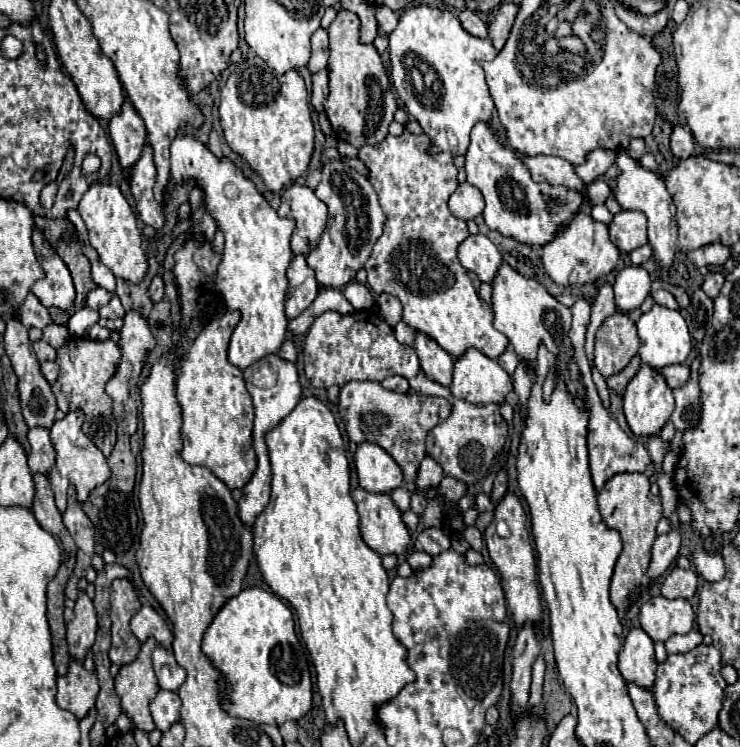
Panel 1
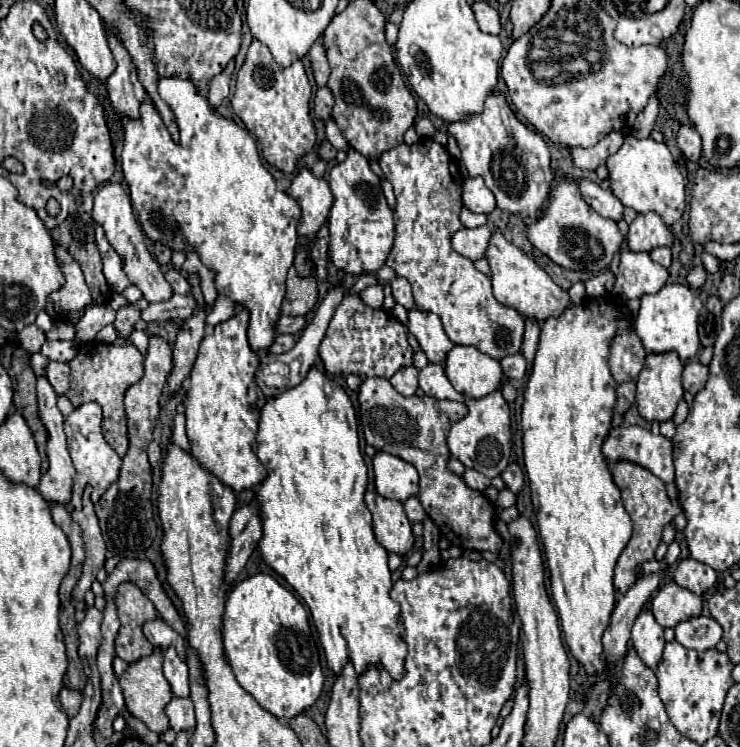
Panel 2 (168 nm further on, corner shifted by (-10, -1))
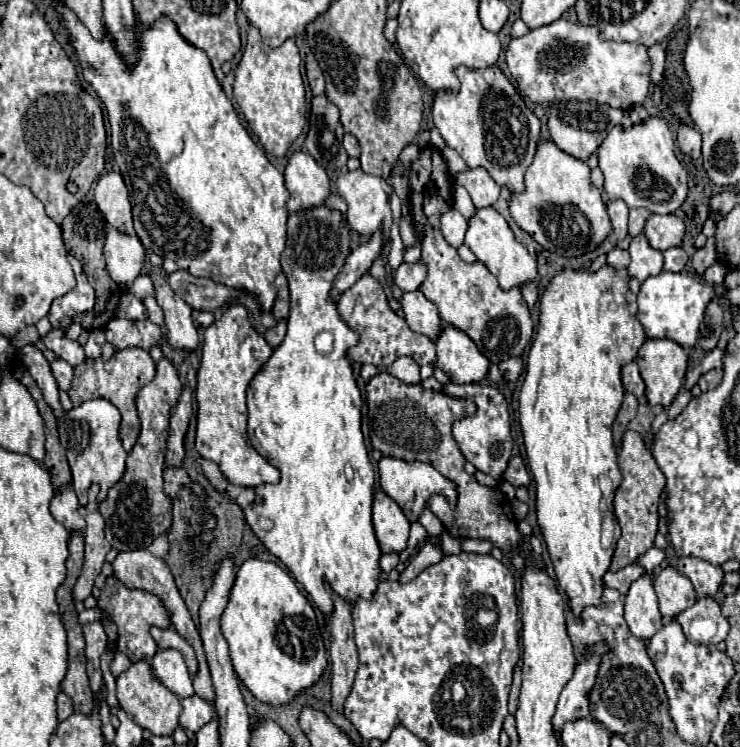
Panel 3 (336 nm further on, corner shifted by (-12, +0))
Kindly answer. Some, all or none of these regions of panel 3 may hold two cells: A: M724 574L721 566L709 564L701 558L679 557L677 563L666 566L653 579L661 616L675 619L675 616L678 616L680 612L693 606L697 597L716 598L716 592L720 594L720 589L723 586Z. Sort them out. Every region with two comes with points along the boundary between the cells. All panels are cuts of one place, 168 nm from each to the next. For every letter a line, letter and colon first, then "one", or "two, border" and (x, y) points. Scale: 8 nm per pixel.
A: two, border (674, 564), (693, 585), (697, 596)

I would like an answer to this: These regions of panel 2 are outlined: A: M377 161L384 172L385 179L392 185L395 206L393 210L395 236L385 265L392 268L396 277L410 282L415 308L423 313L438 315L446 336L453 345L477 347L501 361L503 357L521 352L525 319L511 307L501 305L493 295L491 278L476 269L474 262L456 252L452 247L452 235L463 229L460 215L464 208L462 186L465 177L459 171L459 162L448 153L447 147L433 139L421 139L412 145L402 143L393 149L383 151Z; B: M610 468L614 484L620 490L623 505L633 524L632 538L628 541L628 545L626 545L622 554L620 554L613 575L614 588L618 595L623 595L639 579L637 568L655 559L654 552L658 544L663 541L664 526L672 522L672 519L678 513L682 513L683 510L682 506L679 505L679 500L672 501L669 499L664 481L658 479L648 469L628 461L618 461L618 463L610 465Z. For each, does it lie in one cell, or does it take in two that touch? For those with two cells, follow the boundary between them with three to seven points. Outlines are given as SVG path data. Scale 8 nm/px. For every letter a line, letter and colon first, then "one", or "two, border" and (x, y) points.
A: one
B: one

